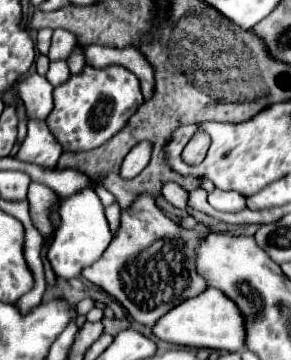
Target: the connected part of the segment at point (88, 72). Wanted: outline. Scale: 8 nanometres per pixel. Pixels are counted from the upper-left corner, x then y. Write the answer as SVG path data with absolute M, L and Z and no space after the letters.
M86 64L80 74L72 74L64 84L54 88L54 108L48 114L46 124L64 150L92 150L118 134L142 102L140 80L128 68L118 64L94 68Z

